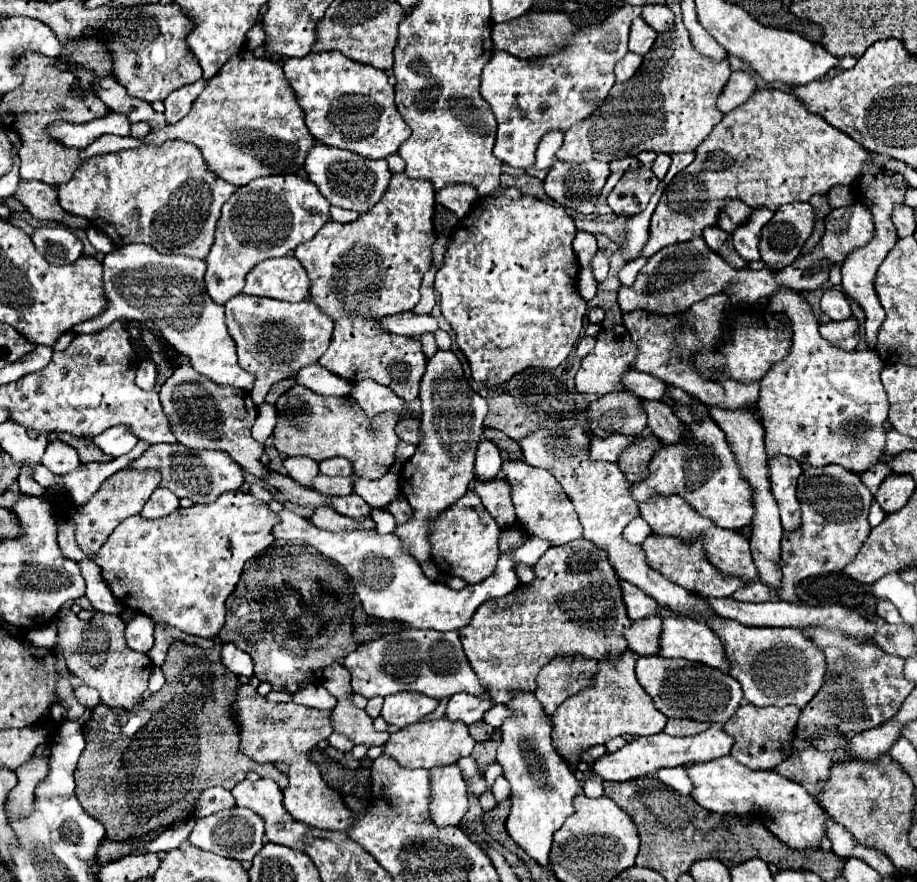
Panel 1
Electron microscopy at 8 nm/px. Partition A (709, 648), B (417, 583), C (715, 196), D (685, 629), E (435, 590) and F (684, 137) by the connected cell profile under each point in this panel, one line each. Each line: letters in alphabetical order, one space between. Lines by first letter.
A D
B E
C
F

